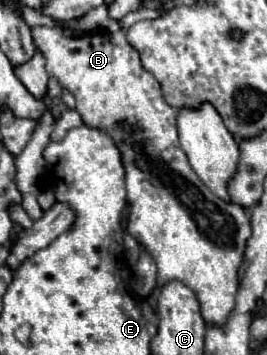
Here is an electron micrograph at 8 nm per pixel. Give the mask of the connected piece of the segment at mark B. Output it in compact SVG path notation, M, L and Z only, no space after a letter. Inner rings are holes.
M35 26L31 28L37 50L45 56L47 74L67 88L77 100L77 112L91 128L101 128L113 136L117 148L121 148L123 164L127 172L127 204L129 224L127 232L145 246L157 264L157 286L165 286L171 280L189 286L201 302L201 316L209 326L221 328L229 314L235 310L235 298L239 292L237 270L245 262L245 244L251 236L251 224L245 210L233 202L217 198L193 172L187 156L179 148L177 140L177 110L173 110L161 92L161 84L141 66L139 52L127 42L125 32L115 34L95 32L91 36L67 38L59 28Z

